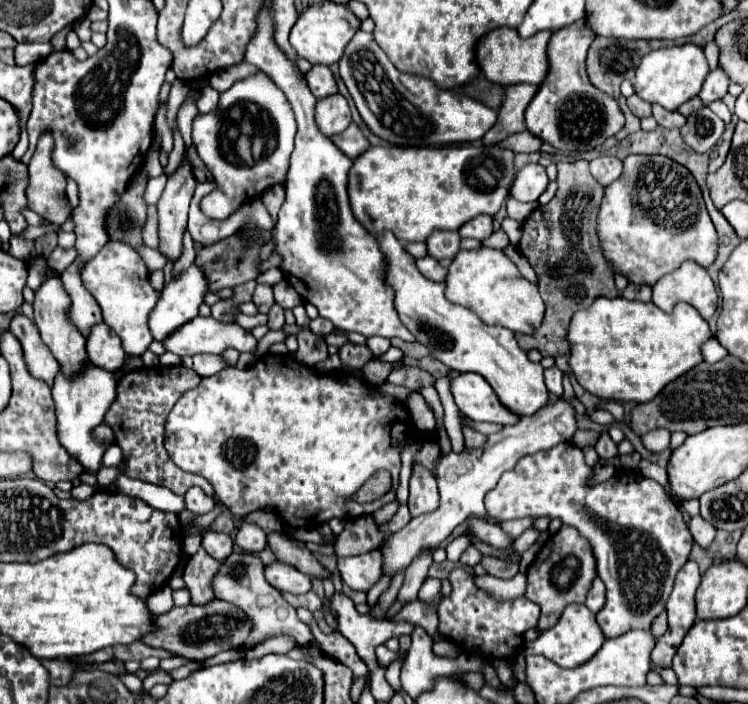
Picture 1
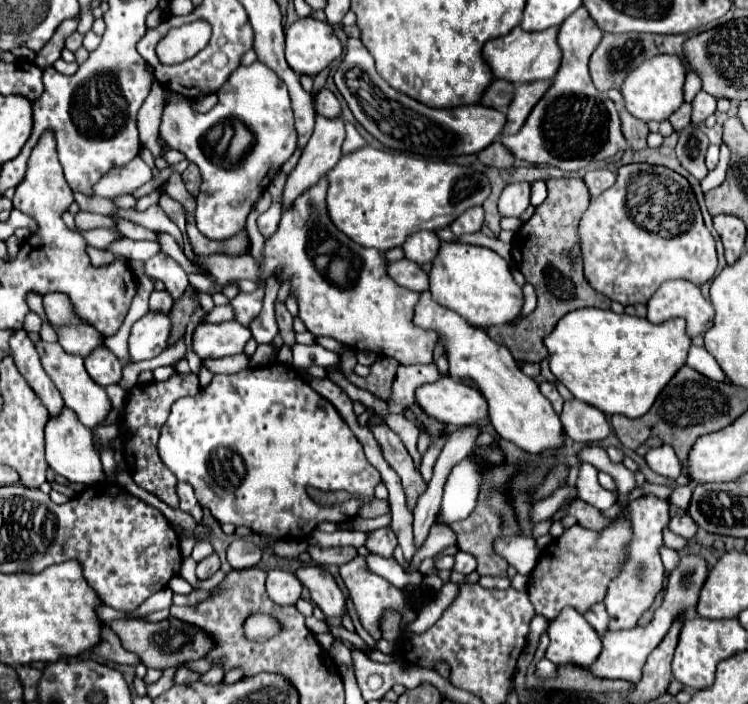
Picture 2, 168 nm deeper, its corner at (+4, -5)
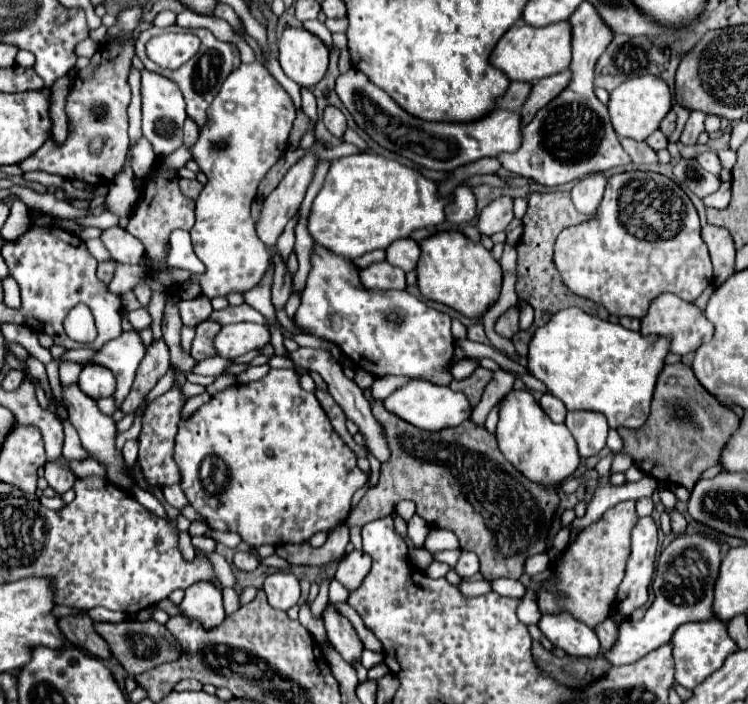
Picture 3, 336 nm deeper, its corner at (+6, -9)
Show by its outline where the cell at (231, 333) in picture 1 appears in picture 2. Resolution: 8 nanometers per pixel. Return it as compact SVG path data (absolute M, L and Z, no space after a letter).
M237 321L201 323L193 331L191 349L201 359L217 359L243 353L243 347L249 339L251 339L249 327L243 327Z

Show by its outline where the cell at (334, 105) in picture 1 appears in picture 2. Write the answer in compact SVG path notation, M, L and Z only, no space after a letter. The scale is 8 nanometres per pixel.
M317 115L313 135L311 135L309 143L305 145L303 155L301 155L297 167L295 167L295 169L289 173L289 177L287 177L287 185L285 185L285 193L283 193L283 207L291 205L293 199L295 199L301 191L305 191L305 189L311 187L313 183L317 183L321 175L325 175L331 167L337 165L337 161L343 157L343 153L341 153L343 141L345 141L345 123L343 123L343 119L341 119L341 117L329 119L329 117Z

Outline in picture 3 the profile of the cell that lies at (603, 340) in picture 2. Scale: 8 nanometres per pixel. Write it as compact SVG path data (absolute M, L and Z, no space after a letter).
M577 307L563 309L555 313L549 323L539 327L529 343L527 371L545 383L547 391L561 399L569 411L601 411L607 417L611 429L617 427L639 427L649 417L649 403L653 397L653 385L657 383L657 373L663 369L663 359L669 353L667 337L645 337L641 333L629 331L619 323L609 323L599 317L587 315Z

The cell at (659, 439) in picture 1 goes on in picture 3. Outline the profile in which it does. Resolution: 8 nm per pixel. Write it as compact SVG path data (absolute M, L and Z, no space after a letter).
M617 453L617 457L615 457L615 461L613 461L613 465L611 465L611 473L625 473L629 467L633 465L633 461L631 461L631 457L627 457L627 455L621 455L621 453Z

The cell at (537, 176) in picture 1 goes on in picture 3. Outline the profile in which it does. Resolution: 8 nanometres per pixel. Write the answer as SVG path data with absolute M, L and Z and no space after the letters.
M499 197L491 201L483 211L477 227L483 235L493 235L497 231L505 231L505 227L513 219L513 199L511 197Z

